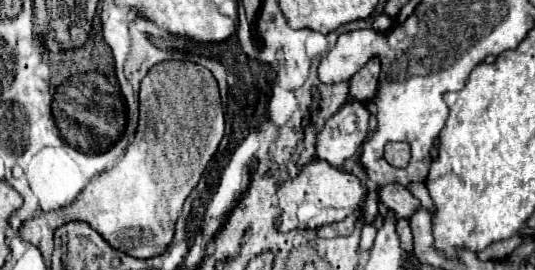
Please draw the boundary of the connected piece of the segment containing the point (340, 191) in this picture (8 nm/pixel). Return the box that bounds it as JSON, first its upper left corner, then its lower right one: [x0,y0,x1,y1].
[275,160,365,234]

